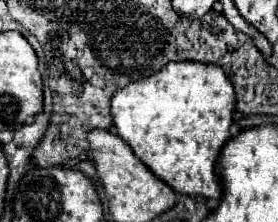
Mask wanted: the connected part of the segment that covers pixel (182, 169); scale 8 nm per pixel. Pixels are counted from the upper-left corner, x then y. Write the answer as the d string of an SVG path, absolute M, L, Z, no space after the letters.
M182 60L182 62L168 62L162 70L116 90L112 96L110 114L116 134L160 180L170 184L170 188L188 196L220 198L220 186L214 166L222 146L230 138L234 102L236 96L232 82L226 78L222 68L218 68L216 64Z

